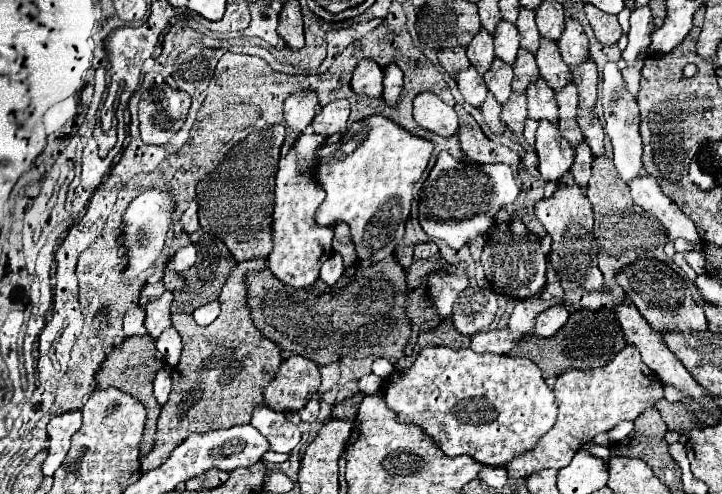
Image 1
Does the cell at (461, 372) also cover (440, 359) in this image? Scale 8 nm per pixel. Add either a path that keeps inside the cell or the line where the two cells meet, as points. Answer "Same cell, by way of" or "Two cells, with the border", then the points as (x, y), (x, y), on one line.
Same cell, by way of (453, 356)

